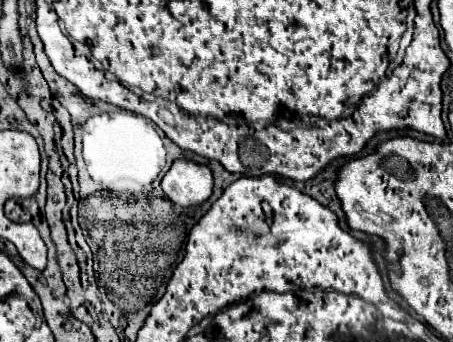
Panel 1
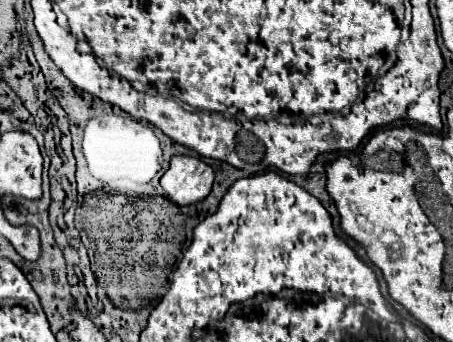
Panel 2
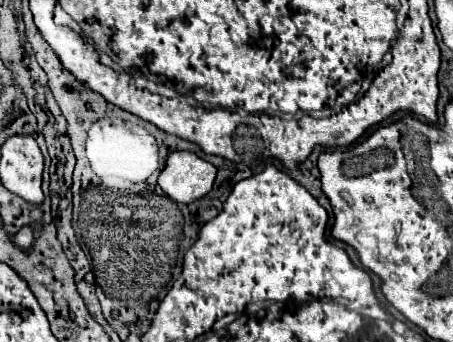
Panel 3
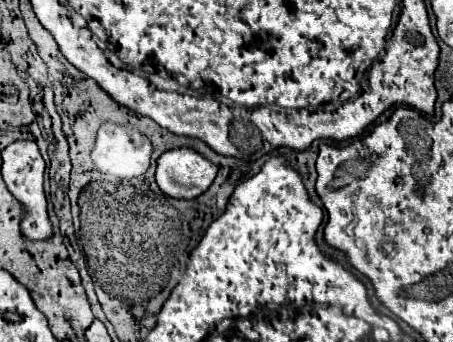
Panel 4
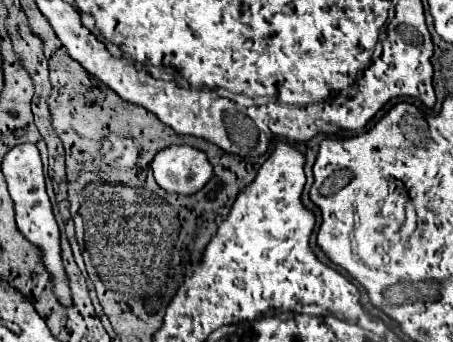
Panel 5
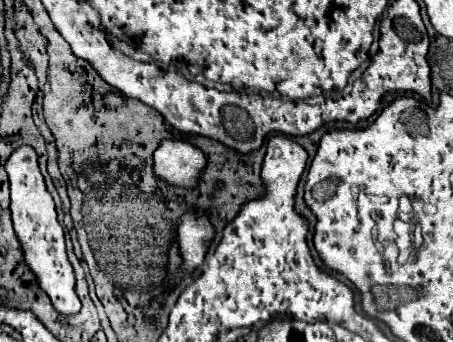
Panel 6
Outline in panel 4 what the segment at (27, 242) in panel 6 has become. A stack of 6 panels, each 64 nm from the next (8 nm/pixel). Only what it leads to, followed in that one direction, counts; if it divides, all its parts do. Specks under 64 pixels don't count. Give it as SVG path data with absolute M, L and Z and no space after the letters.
M18 140L16 144L10 144L4 152L2 152L2 176L4 182L10 190L10 194L22 204L24 208L24 218L20 222L22 234L28 240L50 240L54 236L52 230L52 222L48 218L48 202L44 193L44 160L38 152L36 142L30 140Z

